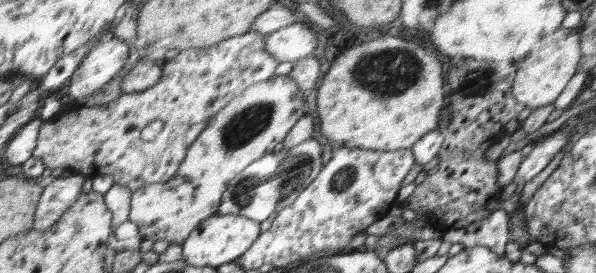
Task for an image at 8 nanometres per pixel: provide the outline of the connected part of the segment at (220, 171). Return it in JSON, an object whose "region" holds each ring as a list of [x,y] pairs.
{"region":[[[276,76],[267,82],[258,82],[249,87],[243,94],[236,97],[228,106],[216,114],[212,122],[208,121],[208,130],[200,134],[200,142],[188,150],[188,162],[180,168],[180,178],[172,182],[154,183],[146,185],[131,194],[129,220],[138,225],[139,238],[167,240],[169,244],[182,244],[198,226],[208,218],[219,213],[222,205],[223,193],[237,174],[240,174],[248,164],[274,152],[274,147],[287,139],[296,122],[300,121],[310,110],[307,96],[302,88],[290,76]]]}

